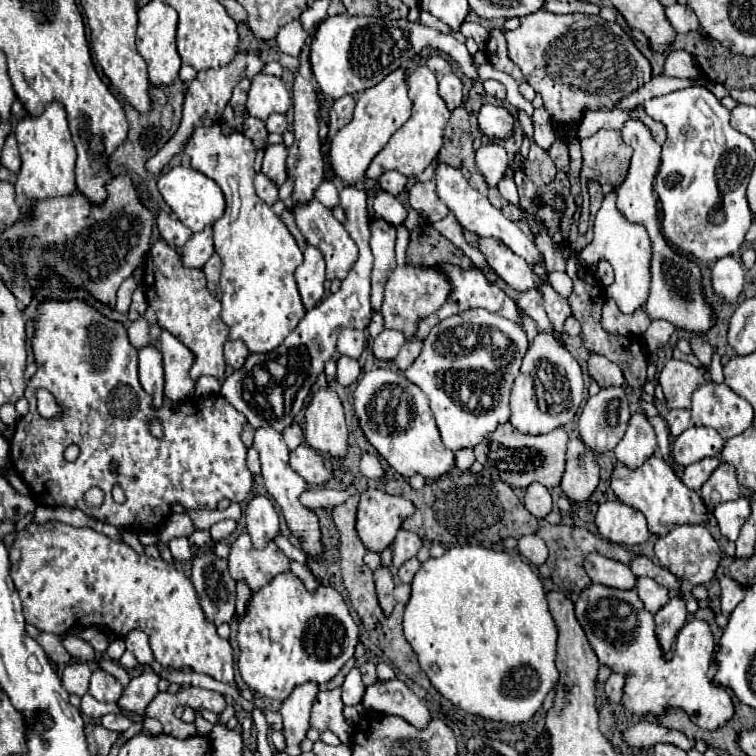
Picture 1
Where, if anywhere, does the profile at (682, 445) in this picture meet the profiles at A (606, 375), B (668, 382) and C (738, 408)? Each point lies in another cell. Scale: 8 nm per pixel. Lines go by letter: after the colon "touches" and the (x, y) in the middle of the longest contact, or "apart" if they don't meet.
A: apart
B: apart
C: touches (713, 429)

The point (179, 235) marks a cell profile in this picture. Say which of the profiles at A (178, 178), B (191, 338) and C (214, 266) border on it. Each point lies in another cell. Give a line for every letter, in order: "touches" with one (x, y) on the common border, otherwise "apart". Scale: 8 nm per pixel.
A: touches (181, 222)
B: touches (168, 243)
C: apart

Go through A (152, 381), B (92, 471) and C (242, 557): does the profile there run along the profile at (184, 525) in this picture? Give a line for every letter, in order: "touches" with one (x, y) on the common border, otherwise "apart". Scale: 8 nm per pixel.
A: apart
B: touches (165, 523)
C: apart

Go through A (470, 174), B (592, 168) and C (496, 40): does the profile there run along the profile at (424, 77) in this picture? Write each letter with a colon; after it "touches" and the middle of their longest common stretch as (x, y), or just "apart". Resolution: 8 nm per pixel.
A: touches (442, 135)
B: apart
C: apart

